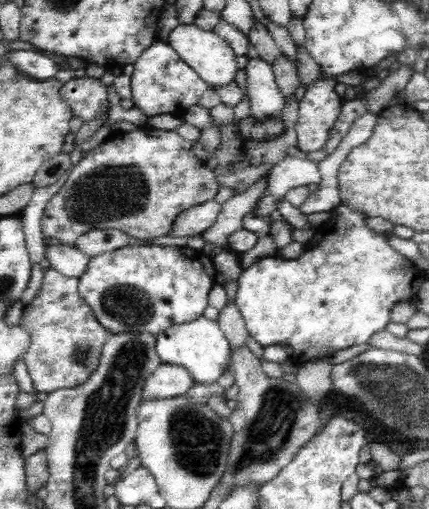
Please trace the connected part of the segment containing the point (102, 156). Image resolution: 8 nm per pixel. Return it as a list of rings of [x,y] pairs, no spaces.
[[[140,127],[112,134],[98,147],[87,151],[78,165],[67,174],[62,187],[50,198],[41,219],[43,236],[70,247],[92,228],[119,229],[133,239],[148,240],[167,235],[176,216],[195,205],[214,199],[219,182],[210,169],[192,151],[191,143],[176,130]]]

